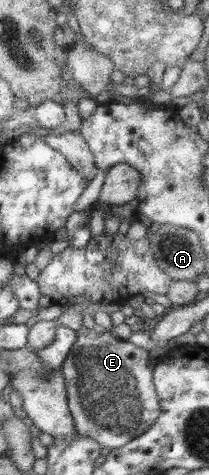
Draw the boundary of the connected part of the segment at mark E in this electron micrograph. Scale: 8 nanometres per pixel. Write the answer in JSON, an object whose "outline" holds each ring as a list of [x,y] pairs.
{"outline":[[[82,326],[76,331],[76,339],[60,367],[67,391],[67,406],[76,433],[91,437],[102,448],[111,450],[128,443],[150,427],[158,417],[159,403],[152,381],[153,367],[148,364],[148,360],[146,349],[136,347],[127,340],[113,338],[109,330],[98,334]]]}

